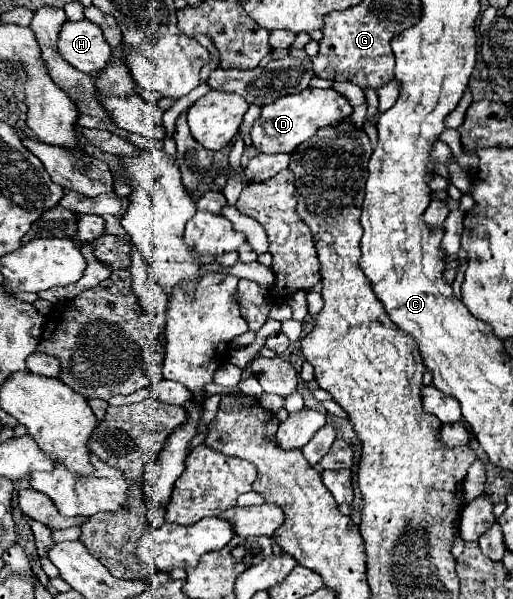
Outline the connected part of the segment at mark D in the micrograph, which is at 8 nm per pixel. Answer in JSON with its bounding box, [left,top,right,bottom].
[252,87,352,153]

